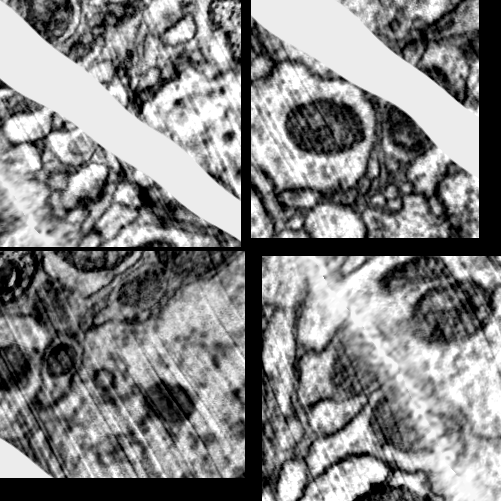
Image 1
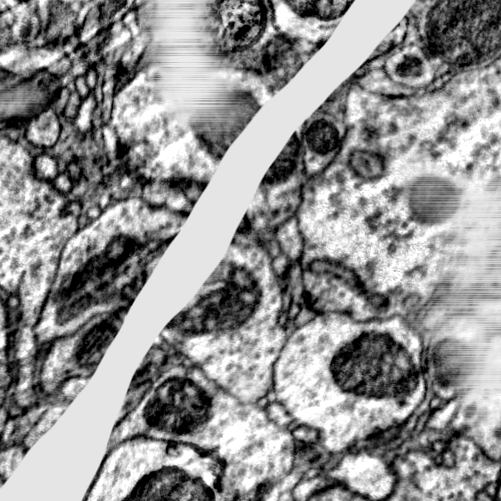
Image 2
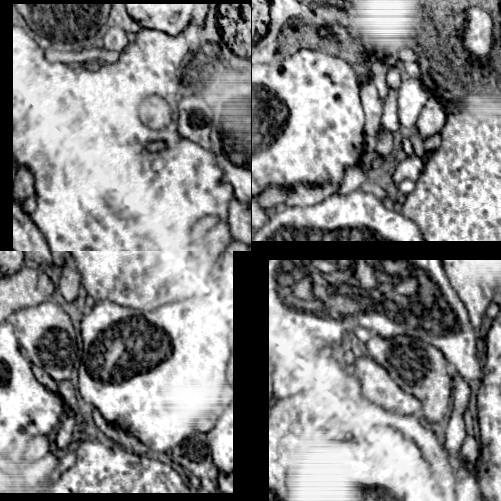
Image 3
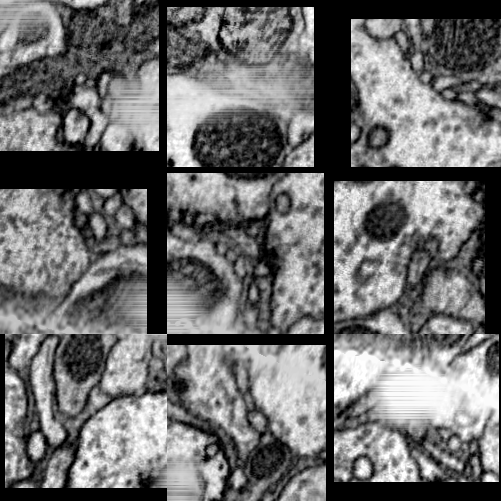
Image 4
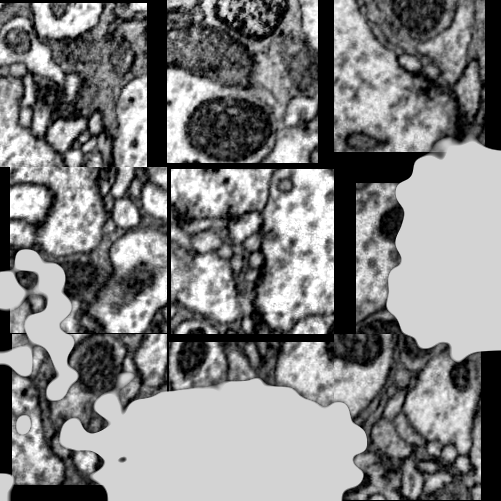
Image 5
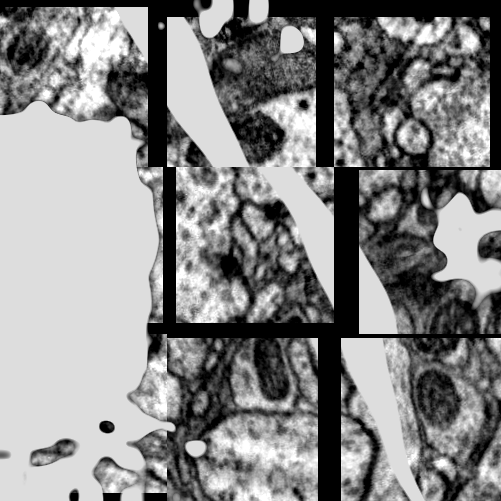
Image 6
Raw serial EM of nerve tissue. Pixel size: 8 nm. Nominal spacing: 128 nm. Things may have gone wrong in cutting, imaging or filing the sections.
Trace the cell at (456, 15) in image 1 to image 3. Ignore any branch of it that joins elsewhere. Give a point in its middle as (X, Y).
(6, 255)

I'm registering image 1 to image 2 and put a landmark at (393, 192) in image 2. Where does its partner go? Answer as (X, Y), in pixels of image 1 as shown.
(130, 401)

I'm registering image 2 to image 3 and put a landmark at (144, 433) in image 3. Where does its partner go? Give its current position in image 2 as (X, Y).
(358, 439)

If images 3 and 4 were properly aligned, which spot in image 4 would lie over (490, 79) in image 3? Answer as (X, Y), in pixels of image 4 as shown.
(7, 84)

